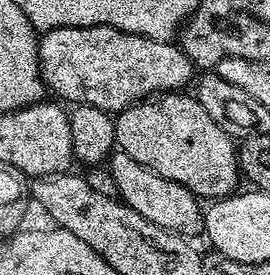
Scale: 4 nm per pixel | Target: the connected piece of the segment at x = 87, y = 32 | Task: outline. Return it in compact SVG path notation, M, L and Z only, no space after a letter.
M109 25L58 27L39 34L40 73L61 102L89 105L113 115L147 97L180 91L194 77L192 61L172 41L127 33Z

